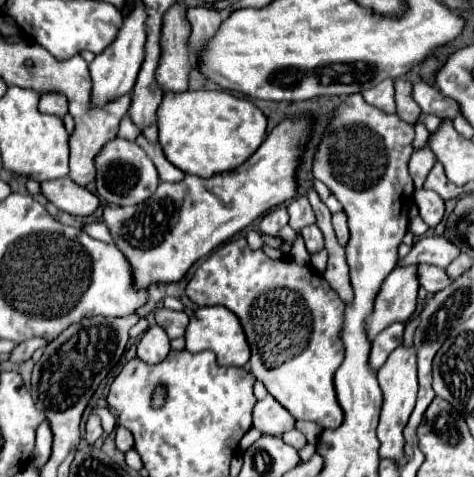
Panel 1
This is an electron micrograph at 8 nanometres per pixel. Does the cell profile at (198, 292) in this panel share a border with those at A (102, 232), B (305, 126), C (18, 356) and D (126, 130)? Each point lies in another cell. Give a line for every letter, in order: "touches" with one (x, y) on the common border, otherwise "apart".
A: apart
B: touches (219, 246)
C: apart
D: apart

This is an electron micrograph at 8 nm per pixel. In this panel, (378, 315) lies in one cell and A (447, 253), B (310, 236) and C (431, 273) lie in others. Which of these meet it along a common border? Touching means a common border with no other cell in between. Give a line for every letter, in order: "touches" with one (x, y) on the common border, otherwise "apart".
A: touches (406, 265)
B: apart
C: touches (417, 276)

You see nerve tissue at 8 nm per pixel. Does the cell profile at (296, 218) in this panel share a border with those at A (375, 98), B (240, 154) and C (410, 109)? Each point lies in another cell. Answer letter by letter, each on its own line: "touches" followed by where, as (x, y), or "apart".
A: apart
B: apart
C: apart

